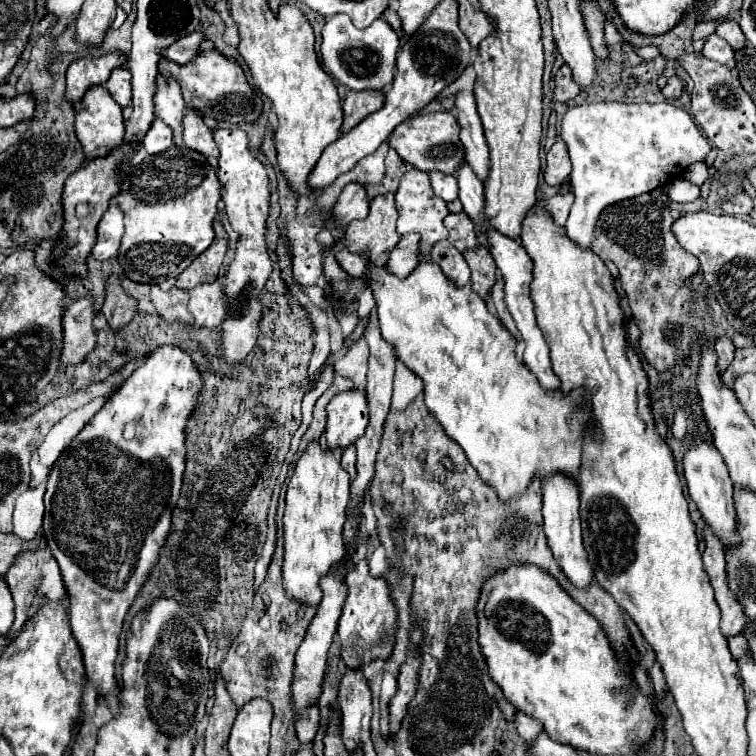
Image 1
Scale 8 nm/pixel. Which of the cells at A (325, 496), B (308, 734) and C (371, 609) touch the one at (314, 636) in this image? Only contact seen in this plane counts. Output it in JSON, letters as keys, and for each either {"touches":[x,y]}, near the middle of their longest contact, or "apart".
{"A":{"touches":[326,574]},"B":{"touches":[305,710]},"C":{"touches":[345,599]}}

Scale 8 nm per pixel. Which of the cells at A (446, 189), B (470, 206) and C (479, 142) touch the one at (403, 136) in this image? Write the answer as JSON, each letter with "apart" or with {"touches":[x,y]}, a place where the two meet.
{"A":{"touches":[441,172]},"B":{"touches":[459,167]},"C":{"touches":[459,137]}}

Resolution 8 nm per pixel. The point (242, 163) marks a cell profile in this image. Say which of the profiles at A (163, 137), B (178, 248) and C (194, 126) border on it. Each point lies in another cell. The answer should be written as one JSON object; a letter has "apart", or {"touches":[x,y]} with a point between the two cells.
{"A":"apart","B":{"touches":[219,181]},"C":{"touches":[216,145]}}

